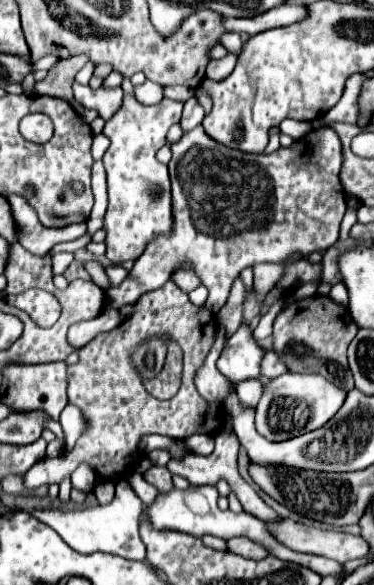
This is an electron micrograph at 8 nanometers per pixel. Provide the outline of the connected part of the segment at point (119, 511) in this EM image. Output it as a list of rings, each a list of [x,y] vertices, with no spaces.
[[[121,479],[117,483],[115,499],[109,505],[95,505],[95,507],[85,507],[85,509],[75,509],[75,511],[45,509],[45,511],[35,511],[33,517],[53,527],[61,535],[61,539],[79,553],[103,551],[103,553],[121,555],[125,559],[141,561],[145,559],[145,543],[139,537],[139,519],[141,519],[143,509],[145,507],[141,499],[137,497],[137,493],[133,491],[131,483],[127,479]]]

